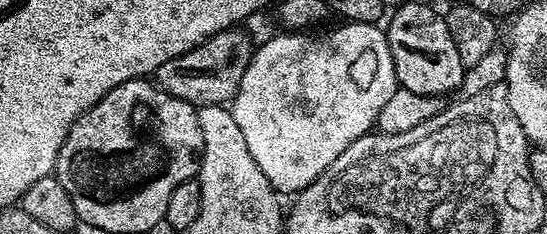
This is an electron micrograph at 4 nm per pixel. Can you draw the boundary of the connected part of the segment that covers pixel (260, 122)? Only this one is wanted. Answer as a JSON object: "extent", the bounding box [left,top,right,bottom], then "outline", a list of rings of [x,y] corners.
{"extent":[232,22,400,196],"outline":[[[346,22],[338,24],[335,30],[330,30],[327,34],[310,34],[311,32],[281,32],[275,38],[270,38],[262,47],[253,51],[248,68],[242,77],[242,83],[238,91],[234,93],[232,99],[232,113],[236,124],[240,127],[240,132],[244,135],[244,140],[248,143],[248,152],[252,152],[252,158],[256,164],[260,164],[260,170],[264,176],[268,176],[268,184],[273,190],[277,190],[279,195],[297,196],[301,194],[308,184],[312,184],[323,172],[356,140],[360,140],[364,135],[371,133],[375,129],[380,112],[384,109],[384,104],[392,97],[392,92],[396,92],[400,87],[396,68],[392,62],[392,52],[388,48],[386,31],[381,25],[372,23]]]}

